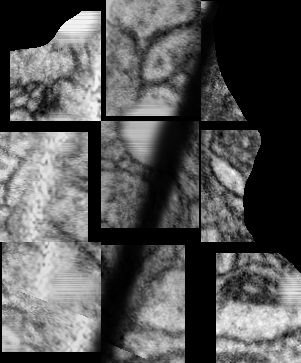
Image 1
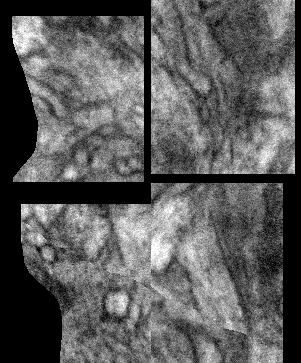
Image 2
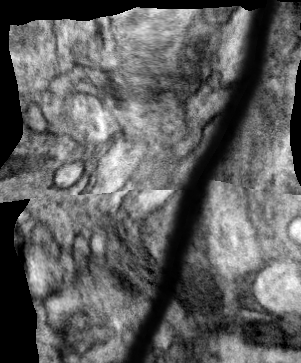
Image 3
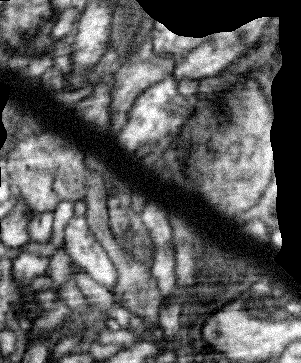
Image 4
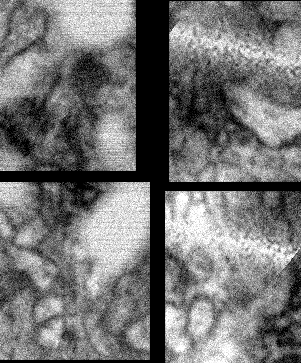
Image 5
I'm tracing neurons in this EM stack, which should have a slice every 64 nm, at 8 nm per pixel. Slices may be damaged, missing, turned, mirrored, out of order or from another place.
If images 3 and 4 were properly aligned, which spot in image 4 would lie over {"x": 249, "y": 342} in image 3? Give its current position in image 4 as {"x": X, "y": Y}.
{"x": 267, "y": 317}

